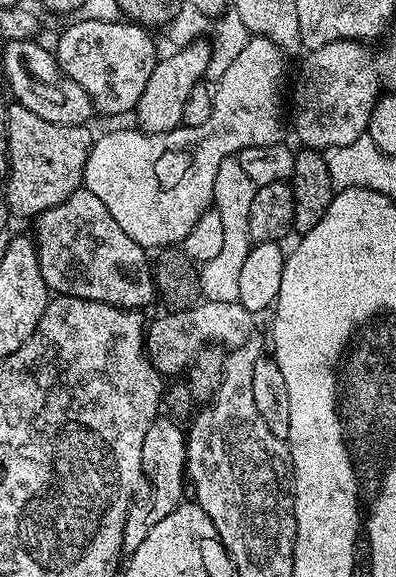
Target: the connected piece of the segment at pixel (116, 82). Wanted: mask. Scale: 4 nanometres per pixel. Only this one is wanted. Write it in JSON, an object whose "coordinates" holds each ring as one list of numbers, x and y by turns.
{"coordinates":[[78,18,70,28,65,28,61,32,61,37,57,40,55,55,57,64,61,71,67,74,91,98,94,109,105,116,121,116,124,112,132,113,136,109,139,98,143,94,143,89,147,86,147,78,151,78,151,70,155,70,159,59,159,51,153,45,153,40,148,31,140,24,132,22,91,22,84,18]]}

